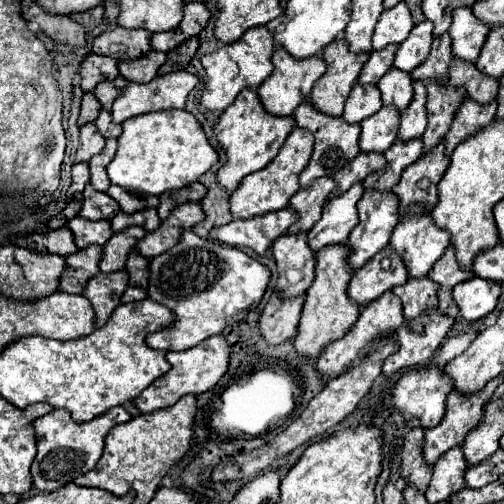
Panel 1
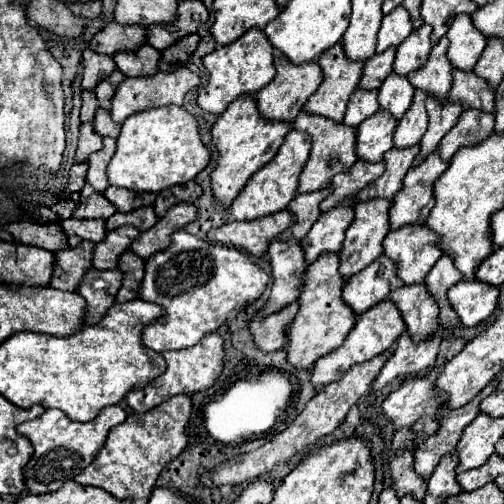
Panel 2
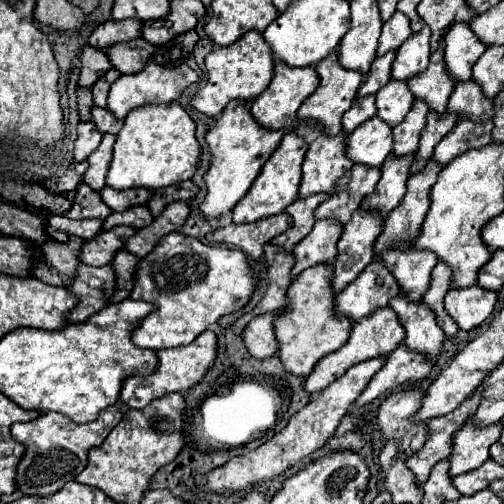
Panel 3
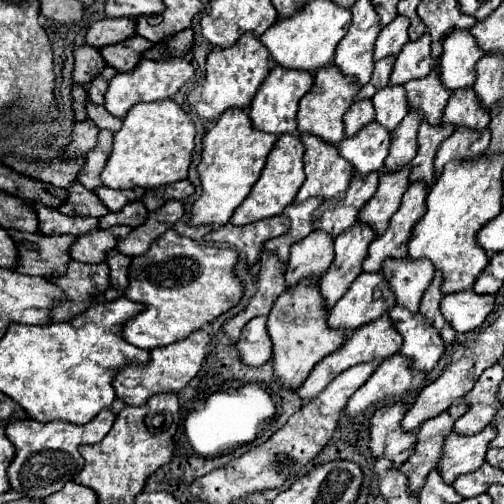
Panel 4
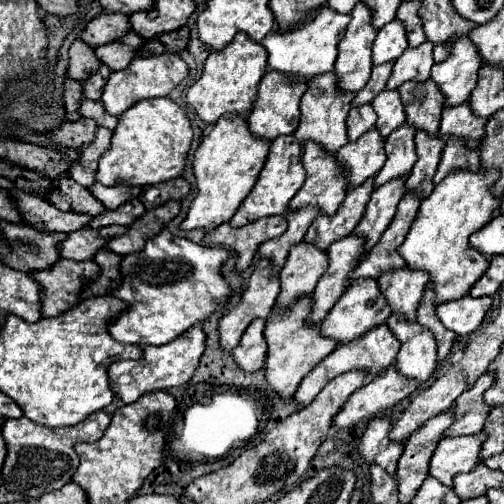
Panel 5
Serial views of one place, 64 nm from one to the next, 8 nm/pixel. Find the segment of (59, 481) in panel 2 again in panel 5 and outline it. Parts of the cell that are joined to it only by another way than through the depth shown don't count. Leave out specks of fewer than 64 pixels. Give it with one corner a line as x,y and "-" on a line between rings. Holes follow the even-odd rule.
104,410
88,416
84,422
76,426
60,426
60,428
48,428
34,424
28,418
18,420
6,420
2,434
8,446
8,456
4,462
4,486
10,492
18,492
24,498
38,498
40,494
60,490
64,484
72,480
72,474
76,472
80,458
74,450
76,442
96,442
102,438
106,428
110,426
112,416

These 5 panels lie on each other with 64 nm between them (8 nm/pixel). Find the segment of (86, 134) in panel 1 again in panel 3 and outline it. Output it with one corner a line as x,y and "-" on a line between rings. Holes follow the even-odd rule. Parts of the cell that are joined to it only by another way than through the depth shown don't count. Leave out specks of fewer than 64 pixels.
80,122
78,124
78,138
76,138
76,148
74,148
74,160
82,162
86,160
100,144
102,134
96,130
92,122

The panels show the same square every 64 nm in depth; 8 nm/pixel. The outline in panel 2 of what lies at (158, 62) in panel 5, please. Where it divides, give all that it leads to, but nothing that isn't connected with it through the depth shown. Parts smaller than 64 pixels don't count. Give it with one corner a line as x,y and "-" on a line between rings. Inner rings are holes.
186,66
178,68
174,72
158,72
152,78
126,78
118,88
116,94
112,98
112,118
122,124
128,116
140,112
140,110
150,110
150,108
158,108
158,106
182,106
182,100
186,96
186,92
194,86
200,84
200,78
190,72

